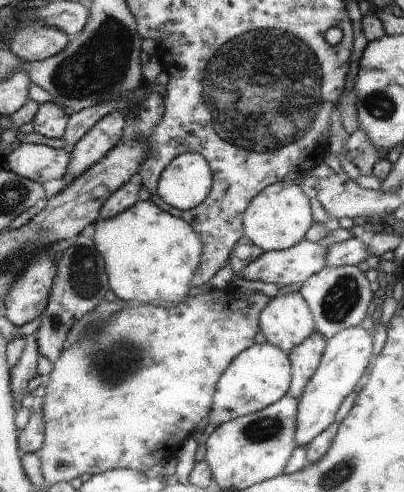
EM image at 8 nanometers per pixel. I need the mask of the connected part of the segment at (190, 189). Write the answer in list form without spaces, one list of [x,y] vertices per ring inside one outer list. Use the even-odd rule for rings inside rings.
[[[181,153],[177,155],[158,184],[158,194],[172,207],[191,210],[202,205],[209,197],[214,178],[207,159],[201,153]]]

